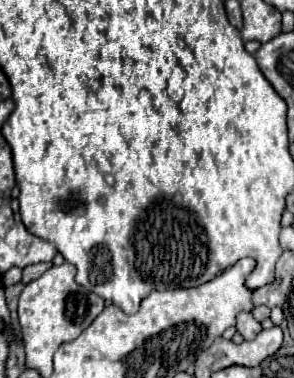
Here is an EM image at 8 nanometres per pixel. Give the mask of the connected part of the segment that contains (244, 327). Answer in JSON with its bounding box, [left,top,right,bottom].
[235,313,261,341]

